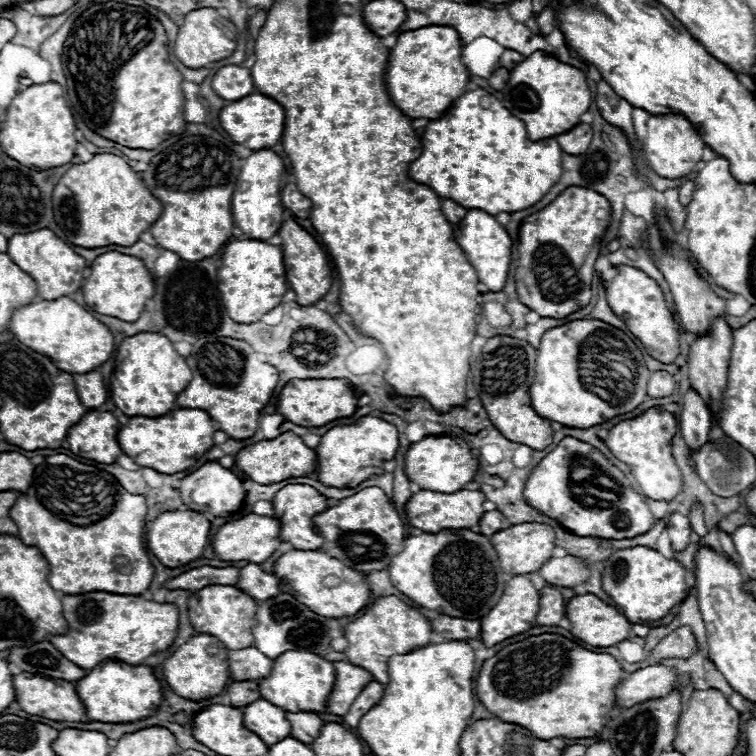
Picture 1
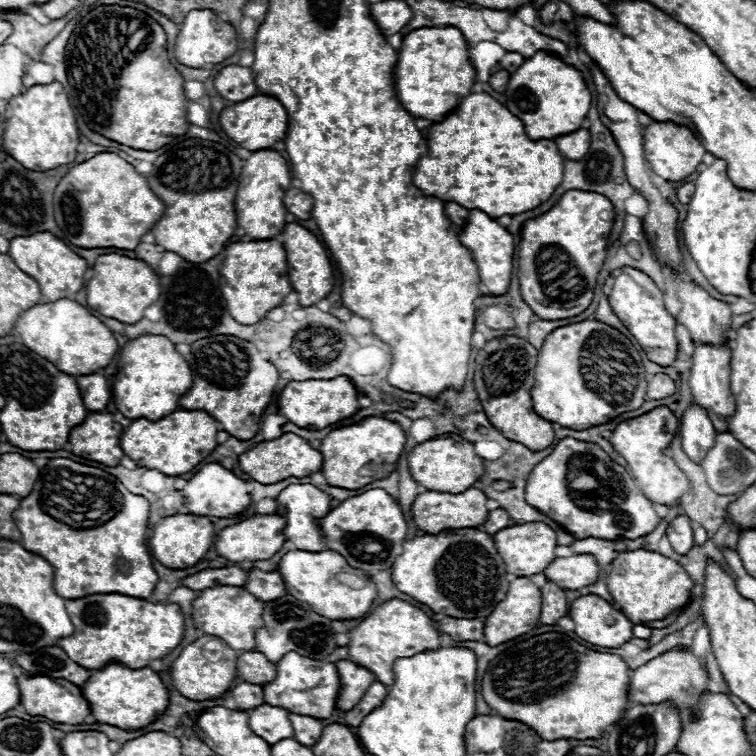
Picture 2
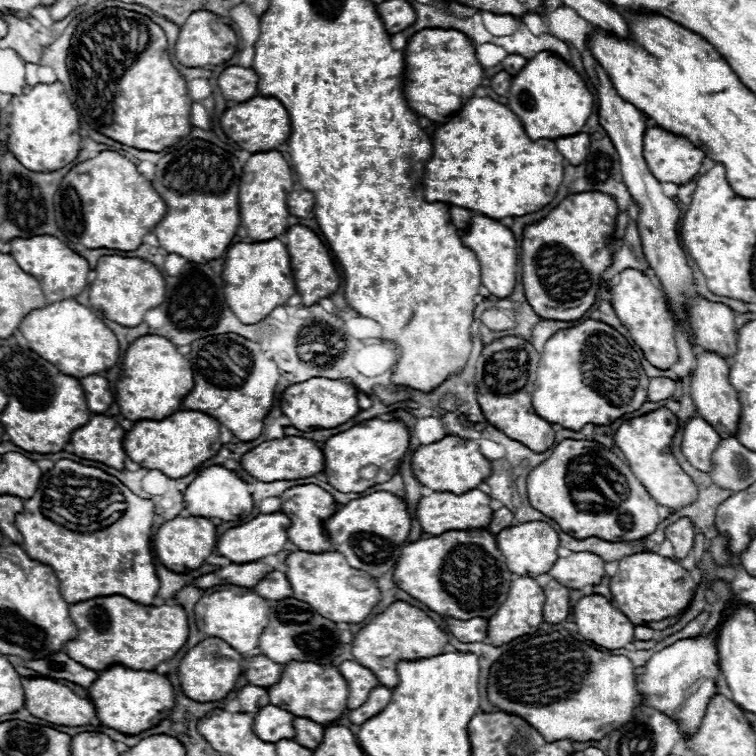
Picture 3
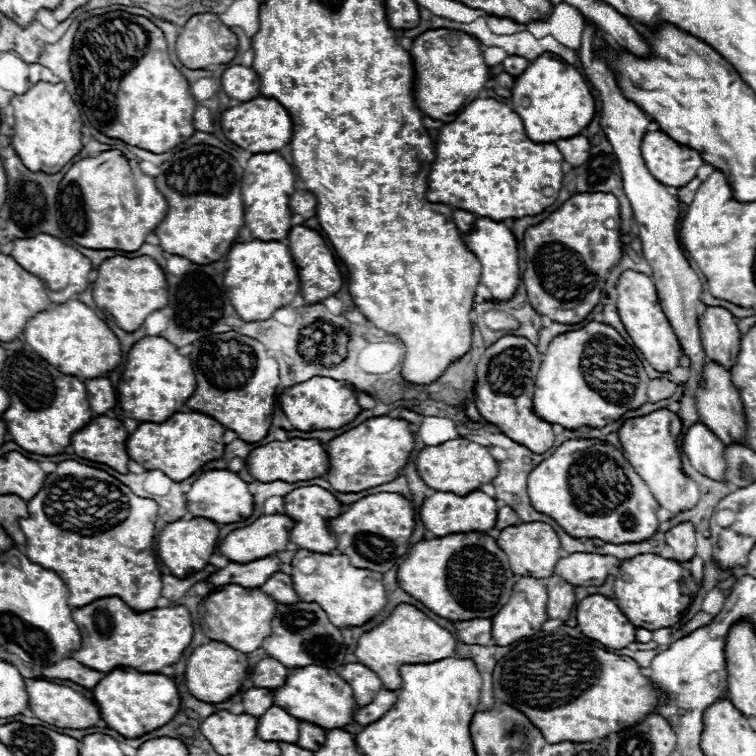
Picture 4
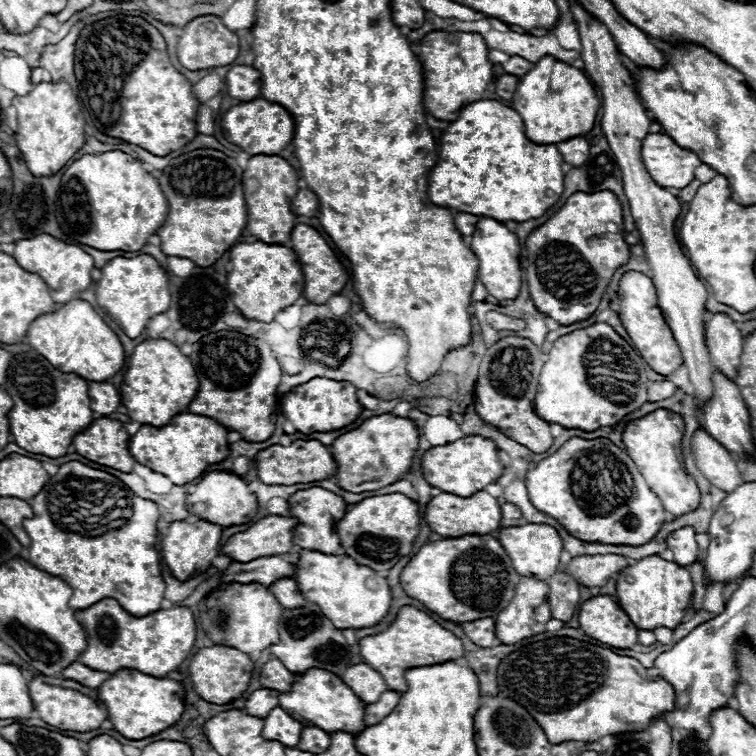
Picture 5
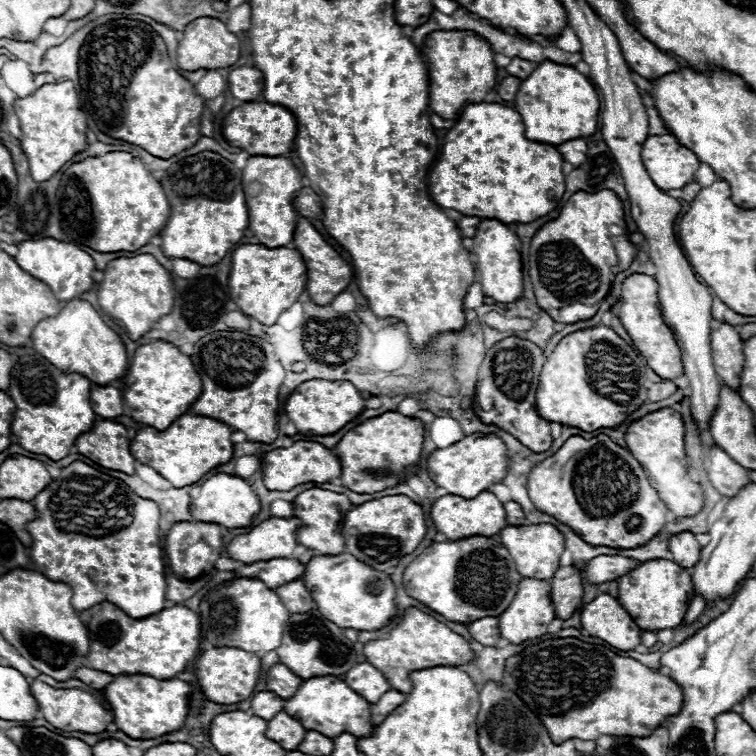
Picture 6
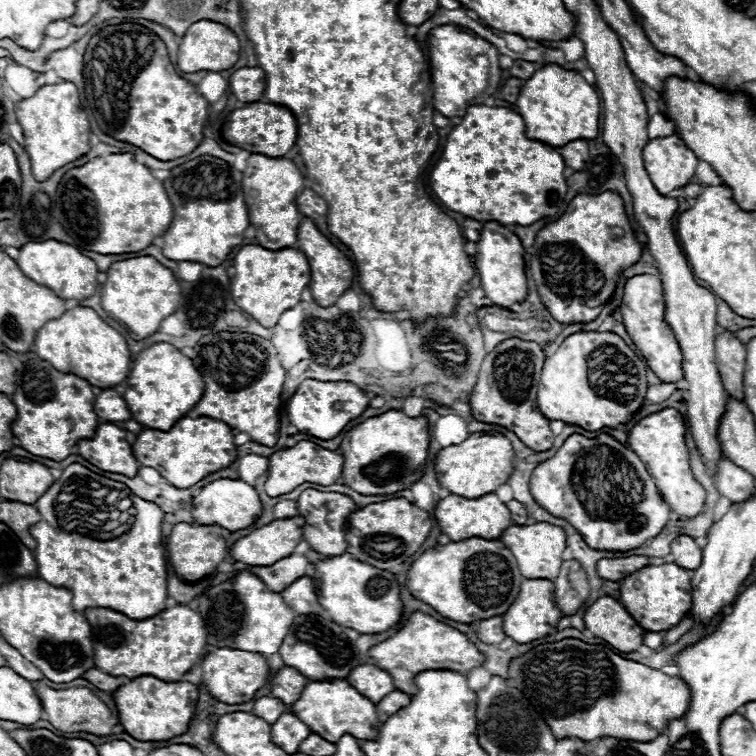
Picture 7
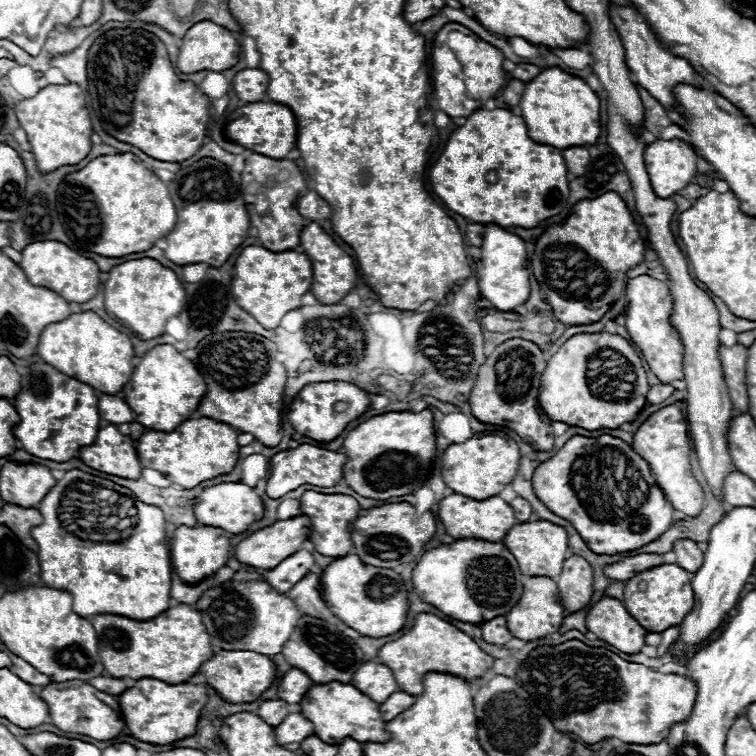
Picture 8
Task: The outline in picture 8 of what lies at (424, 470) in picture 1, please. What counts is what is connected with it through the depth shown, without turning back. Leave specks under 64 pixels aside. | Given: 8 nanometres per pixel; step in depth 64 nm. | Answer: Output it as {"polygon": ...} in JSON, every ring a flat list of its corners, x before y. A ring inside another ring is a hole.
{"polygon":[[472,436,462,444,452,444,442,454,442,480,456,494,472,500,484,500,496,496,516,476,520,452,516,442,500,436]]}

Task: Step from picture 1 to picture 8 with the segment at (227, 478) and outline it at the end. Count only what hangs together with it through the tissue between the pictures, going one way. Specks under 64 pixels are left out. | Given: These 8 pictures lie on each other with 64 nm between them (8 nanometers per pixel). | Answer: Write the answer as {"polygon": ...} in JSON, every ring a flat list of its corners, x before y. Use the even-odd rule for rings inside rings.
{"polygon":[[222,482,216,486,204,488,204,492,196,498,194,516,204,526,216,526,216,528,224,528,226,532,238,534,238,532,248,530,252,522,264,516,264,504,252,486,242,484,242,482]]}

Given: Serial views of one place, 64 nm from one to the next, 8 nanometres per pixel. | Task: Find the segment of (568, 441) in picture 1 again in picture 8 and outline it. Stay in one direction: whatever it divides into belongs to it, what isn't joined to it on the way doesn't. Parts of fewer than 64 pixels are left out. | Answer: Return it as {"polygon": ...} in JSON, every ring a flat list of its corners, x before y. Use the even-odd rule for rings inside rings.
{"polygon":[[610,434,598,438,572,436,556,456,536,468,532,490,548,510,572,522,592,552,620,554,638,550,674,522,674,508,664,500,650,466,630,444]]}

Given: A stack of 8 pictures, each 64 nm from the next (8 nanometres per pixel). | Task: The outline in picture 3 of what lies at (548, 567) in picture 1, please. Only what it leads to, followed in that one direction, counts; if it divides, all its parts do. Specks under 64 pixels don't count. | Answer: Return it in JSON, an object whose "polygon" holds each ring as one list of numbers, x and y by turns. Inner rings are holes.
{"polygon":[[572,552,568,558,558,558,548,570,548,576,572,590,600,584,604,574,604,560,590,552]]}

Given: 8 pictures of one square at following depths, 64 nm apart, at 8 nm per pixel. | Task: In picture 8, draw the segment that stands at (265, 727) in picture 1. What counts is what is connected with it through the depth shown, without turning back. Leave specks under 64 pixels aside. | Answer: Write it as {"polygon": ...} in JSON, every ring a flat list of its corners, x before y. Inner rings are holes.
{"polygon":[[288,714,276,726,276,740,280,740,284,748,292,748,292,752,296,752,300,748,300,742,312,734,314,726,302,714]]}

